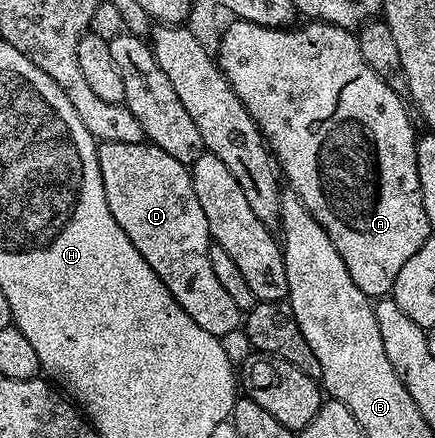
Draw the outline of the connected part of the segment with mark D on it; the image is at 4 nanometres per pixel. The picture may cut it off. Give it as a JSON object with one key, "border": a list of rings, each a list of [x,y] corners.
{"border":[[[148,141],[98,142],[97,160],[111,217],[119,221],[119,229],[131,237],[131,245],[143,253],[143,261],[155,269],[191,321],[217,338],[240,328],[243,313],[211,269],[209,226],[195,197],[190,168]]]}

